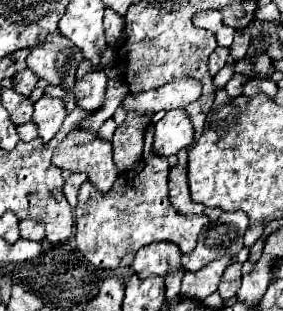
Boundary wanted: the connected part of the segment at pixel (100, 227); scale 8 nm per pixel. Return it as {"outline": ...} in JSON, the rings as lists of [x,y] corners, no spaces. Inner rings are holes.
{"outline":[[[153,125],[145,131],[145,149],[139,169],[117,177],[109,193],[97,191],[89,181],[79,189],[79,203],[75,207],[75,239],[77,249],[99,269],[129,267],[135,253],[157,241],[171,241],[179,245],[181,253],[189,253],[197,245],[197,235],[209,223],[205,215],[181,215],[173,209],[167,195],[167,157],[153,153]]]}

